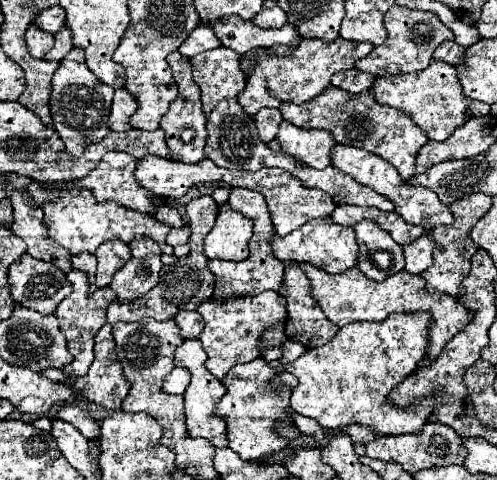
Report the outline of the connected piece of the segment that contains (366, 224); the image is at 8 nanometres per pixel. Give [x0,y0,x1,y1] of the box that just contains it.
[356,221,404,281]

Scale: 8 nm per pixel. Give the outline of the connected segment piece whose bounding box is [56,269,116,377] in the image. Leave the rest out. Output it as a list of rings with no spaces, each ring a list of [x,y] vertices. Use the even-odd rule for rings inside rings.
[[[72,269],[70,273],[66,273],[68,281],[72,283],[72,293],[70,297],[66,297],[58,309],[56,309],[56,317],[60,319],[60,329],[68,341],[68,351],[72,353],[74,361],[64,367],[66,373],[70,375],[86,375],[90,365],[92,365],[92,359],[94,359],[94,353],[92,353],[92,347],[94,347],[94,337],[98,333],[98,329],[106,323],[106,309],[112,301],[116,301],[116,295],[110,287],[106,289],[96,289],[94,293],[88,291],[88,275],[84,271],[78,271],[78,269]]]

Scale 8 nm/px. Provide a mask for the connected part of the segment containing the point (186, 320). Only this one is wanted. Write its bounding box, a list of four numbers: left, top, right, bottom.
[174,311,204,339]

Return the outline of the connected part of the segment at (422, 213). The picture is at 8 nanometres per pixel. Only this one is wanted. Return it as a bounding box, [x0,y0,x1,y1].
[332,145,454,229]

